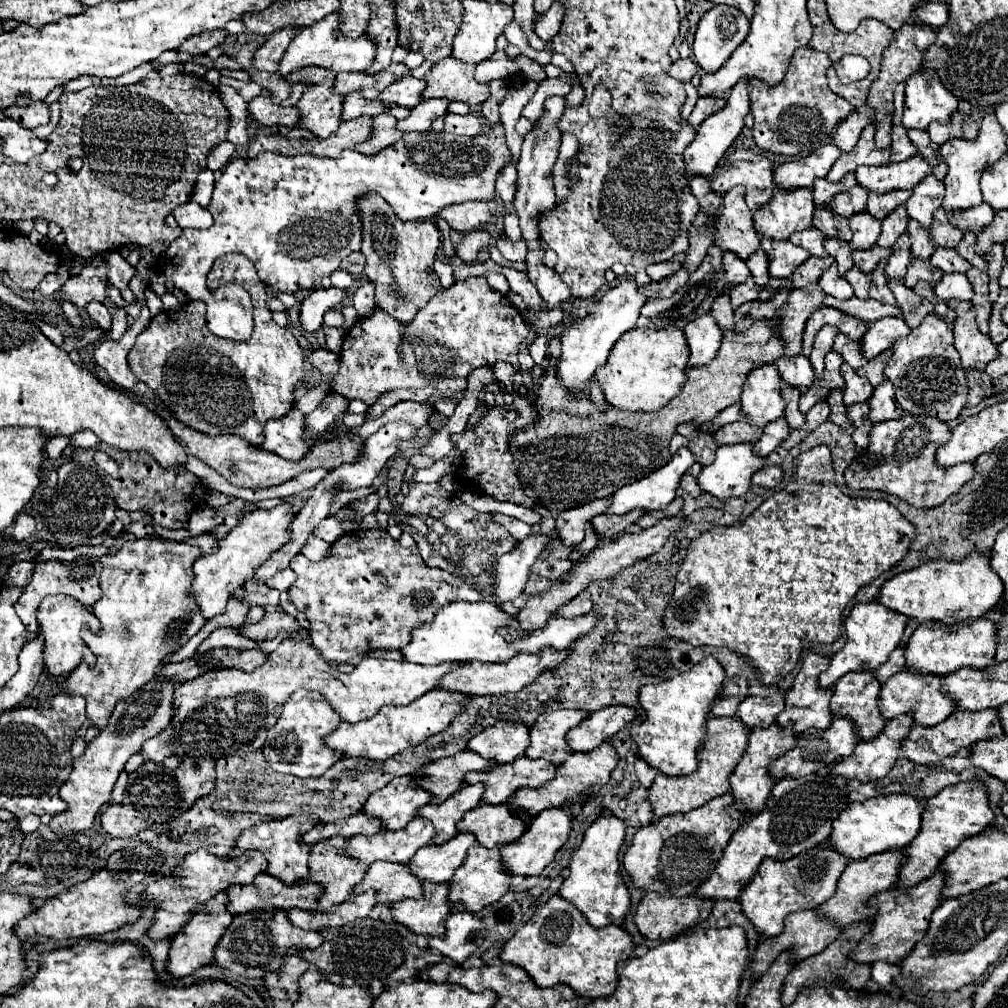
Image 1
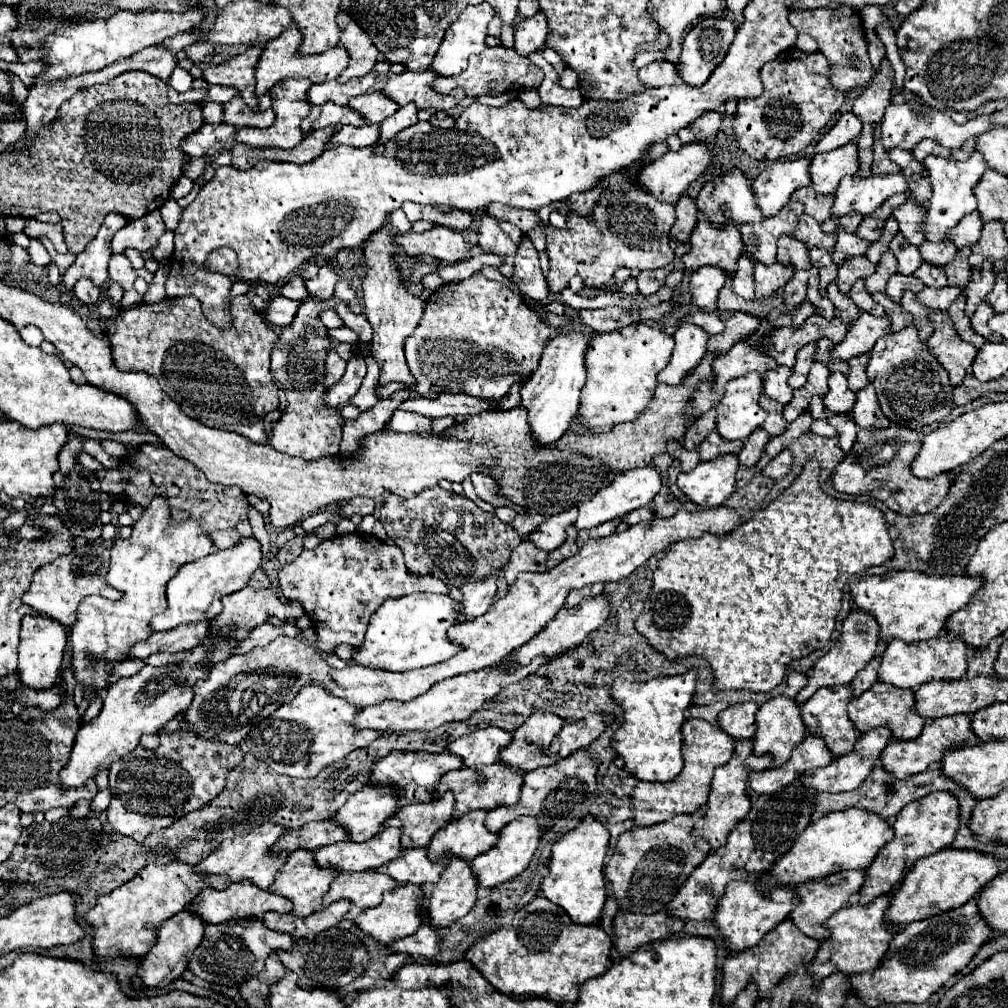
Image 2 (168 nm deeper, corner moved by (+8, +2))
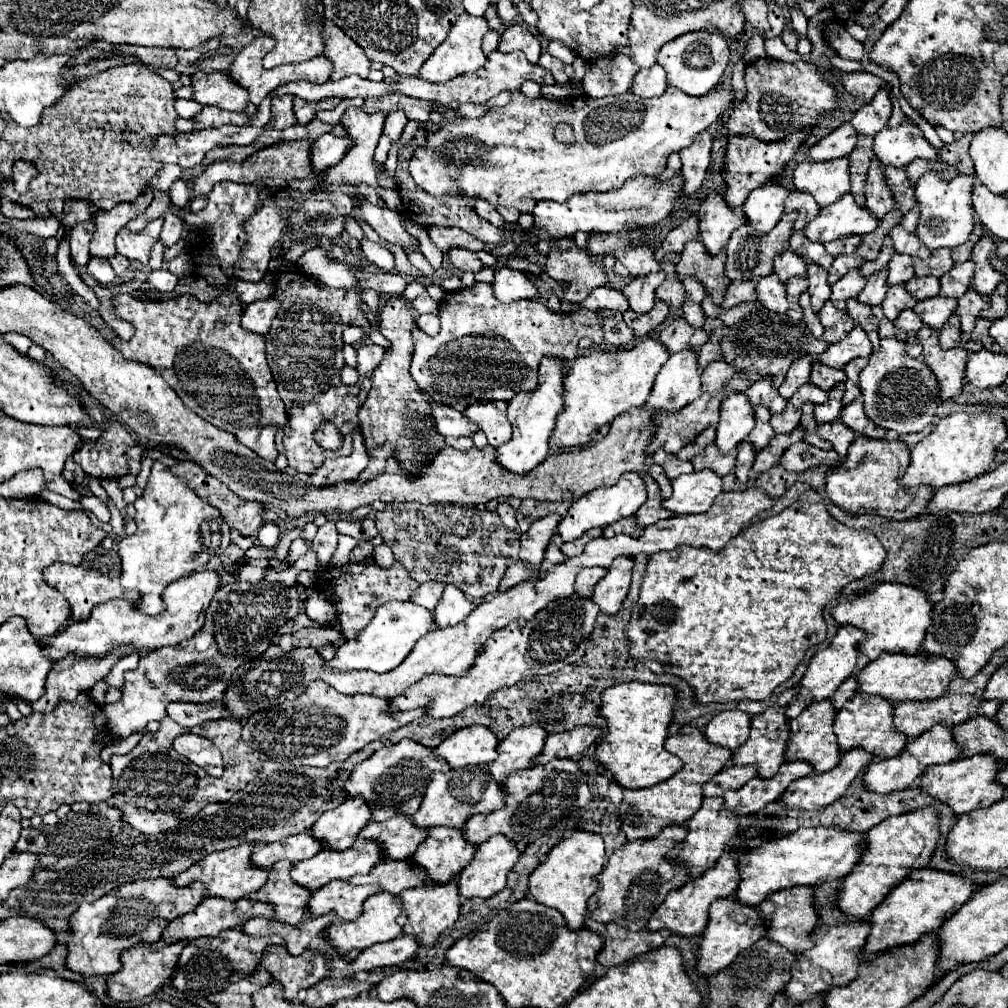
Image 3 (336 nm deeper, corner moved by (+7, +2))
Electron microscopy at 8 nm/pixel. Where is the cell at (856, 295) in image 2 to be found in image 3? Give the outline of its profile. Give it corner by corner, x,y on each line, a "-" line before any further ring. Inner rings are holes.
850,299
846,311
848,311
848,315
854,319
856,325
860,325
860,327
866,329
866,335
868,335
872,347
876,349
876,345
878,345
878,341
880,341
880,337
878,337
878,323
876,323
876,319
872,317
870,307
858,303
856,299

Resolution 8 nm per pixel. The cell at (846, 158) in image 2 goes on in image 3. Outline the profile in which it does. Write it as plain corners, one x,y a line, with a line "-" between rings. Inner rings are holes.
848,157
822,163
798,163
794,169
794,189
808,191
820,207
836,203
844,193
850,193

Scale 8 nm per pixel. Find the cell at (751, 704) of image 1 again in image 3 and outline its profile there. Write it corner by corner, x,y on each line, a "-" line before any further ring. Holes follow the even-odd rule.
722,711
710,719
704,737
730,751
738,749
750,735
750,715
744,711

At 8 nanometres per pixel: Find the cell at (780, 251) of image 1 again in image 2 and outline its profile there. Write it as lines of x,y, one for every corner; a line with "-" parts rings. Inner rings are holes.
755,261
755,295
757,297
769,297
773,291
781,289
791,277
791,265
779,265
779,261
775,265
759,265

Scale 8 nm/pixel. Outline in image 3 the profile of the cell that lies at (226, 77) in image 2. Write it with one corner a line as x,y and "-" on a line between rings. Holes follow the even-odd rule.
194,73
192,87
192,99
200,105
214,105
226,111
242,111
248,103
246,89
230,81
226,73

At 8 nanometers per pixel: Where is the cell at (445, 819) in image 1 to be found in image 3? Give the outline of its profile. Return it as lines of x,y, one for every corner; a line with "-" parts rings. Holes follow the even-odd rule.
396,815
382,823
368,823
360,831
360,837
376,841
382,847
384,859
390,861
406,861
412,857
426,835
428,829
418,829
406,815

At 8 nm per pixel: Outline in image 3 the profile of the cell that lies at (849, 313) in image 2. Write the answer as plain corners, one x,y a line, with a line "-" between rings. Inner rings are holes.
830,301
822,307
818,317
820,317
820,323
824,327
822,339
830,345
842,341
848,335
848,331
854,329
854,321
844,311
838,311

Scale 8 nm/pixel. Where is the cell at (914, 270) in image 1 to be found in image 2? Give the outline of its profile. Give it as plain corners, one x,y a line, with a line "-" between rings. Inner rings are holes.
895,273
895,275
889,279
885,293
887,293
893,301
901,301
901,295
903,295
905,291
919,293
923,287
925,287
923,281
919,281
919,279
913,277
913,275
901,275
901,273

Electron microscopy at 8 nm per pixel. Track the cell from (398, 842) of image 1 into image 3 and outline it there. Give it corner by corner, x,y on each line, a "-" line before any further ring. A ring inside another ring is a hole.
356,839
354,845
346,851
332,851
332,849
322,849
320,853
316,853
312,859
300,861
290,869
290,877
294,883
306,887
308,891
316,891
320,887
324,887
326,883
334,881
334,879
348,879
356,873
366,875
378,861
382,859
380,853
380,845
376,841
368,841
368,839

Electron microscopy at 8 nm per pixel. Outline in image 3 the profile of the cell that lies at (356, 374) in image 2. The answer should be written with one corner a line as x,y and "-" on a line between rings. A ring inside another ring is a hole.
374,343
372,345
362,345
358,349
358,367
356,367
358,373
370,375
376,369
376,365
380,365
384,353
386,353
386,349
380,347
380,345
374,345

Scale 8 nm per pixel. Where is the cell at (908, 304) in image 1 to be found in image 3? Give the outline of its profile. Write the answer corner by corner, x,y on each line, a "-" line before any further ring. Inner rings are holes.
872,307
872,315
874,315
876,321
878,321
878,335
880,335
880,339
884,339
884,337
896,337
896,339
898,339
898,337
904,337
904,333
898,331
898,329
894,327
894,323
884,317
882,307

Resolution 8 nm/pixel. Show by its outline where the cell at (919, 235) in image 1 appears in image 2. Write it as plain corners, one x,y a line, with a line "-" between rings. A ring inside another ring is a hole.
895,233
895,237
891,239
889,249
891,249
893,255
897,257
897,261
899,261
899,273
903,273
903,275
913,275
915,269
923,263
919,249
913,247
913,245
903,237
903,233

